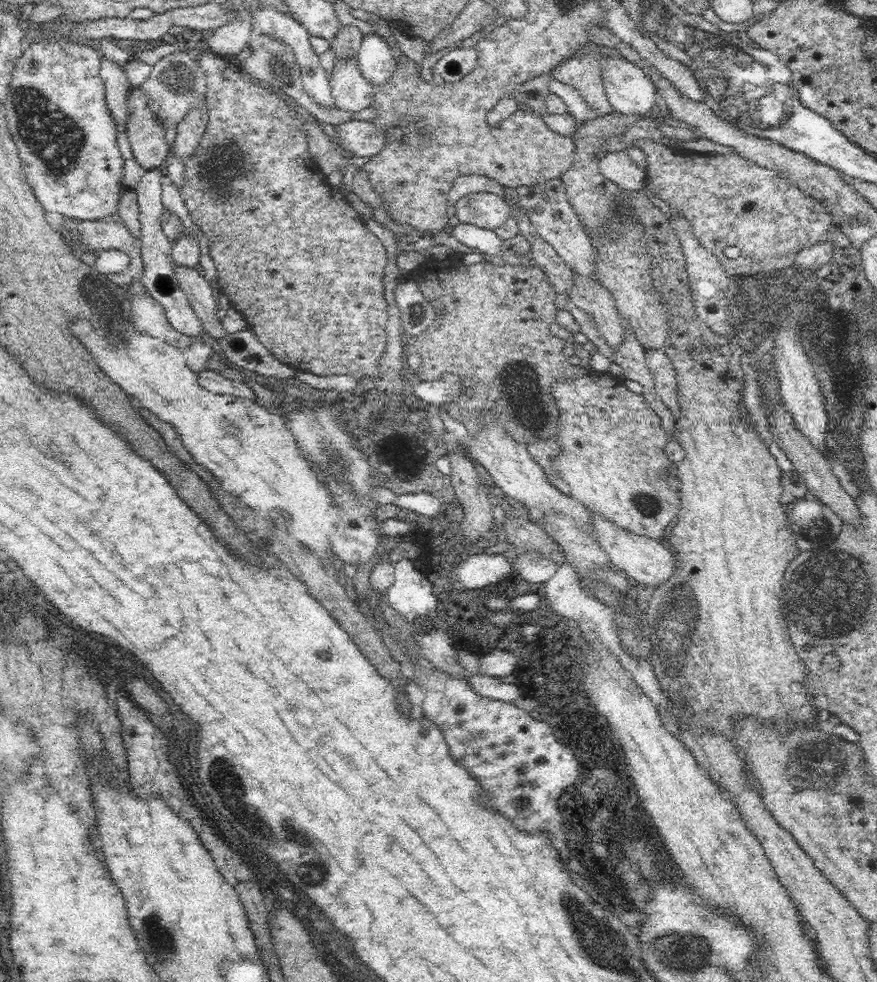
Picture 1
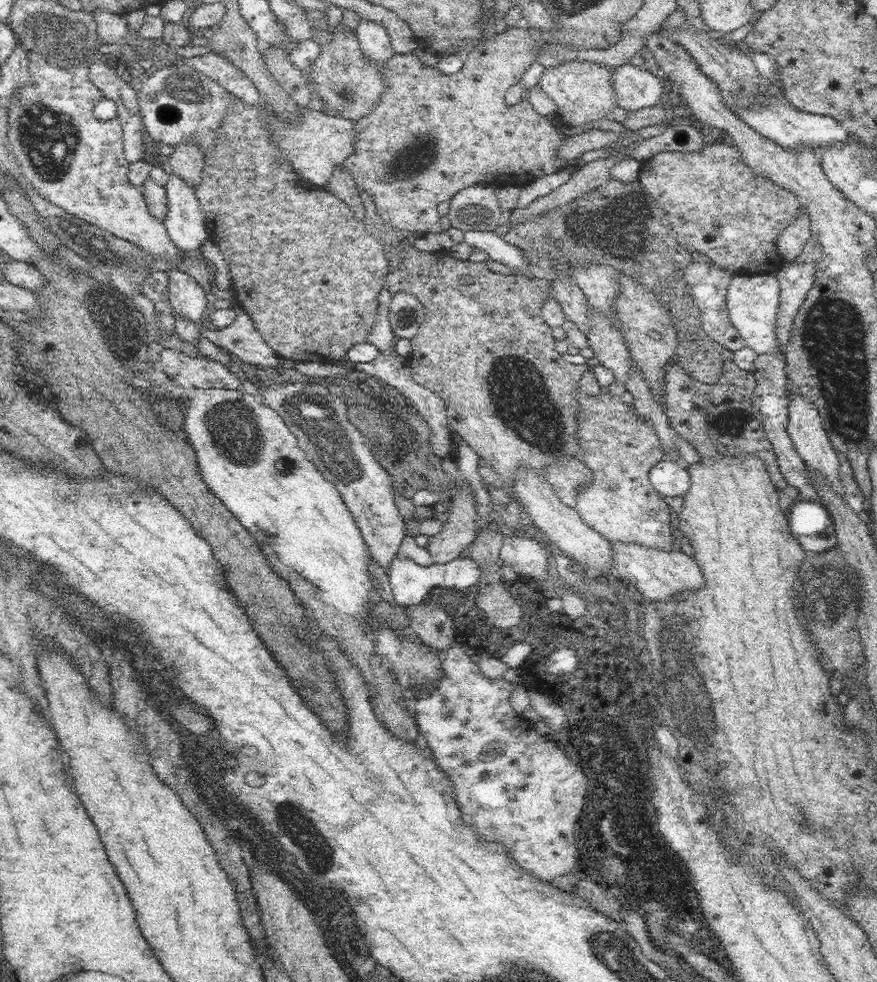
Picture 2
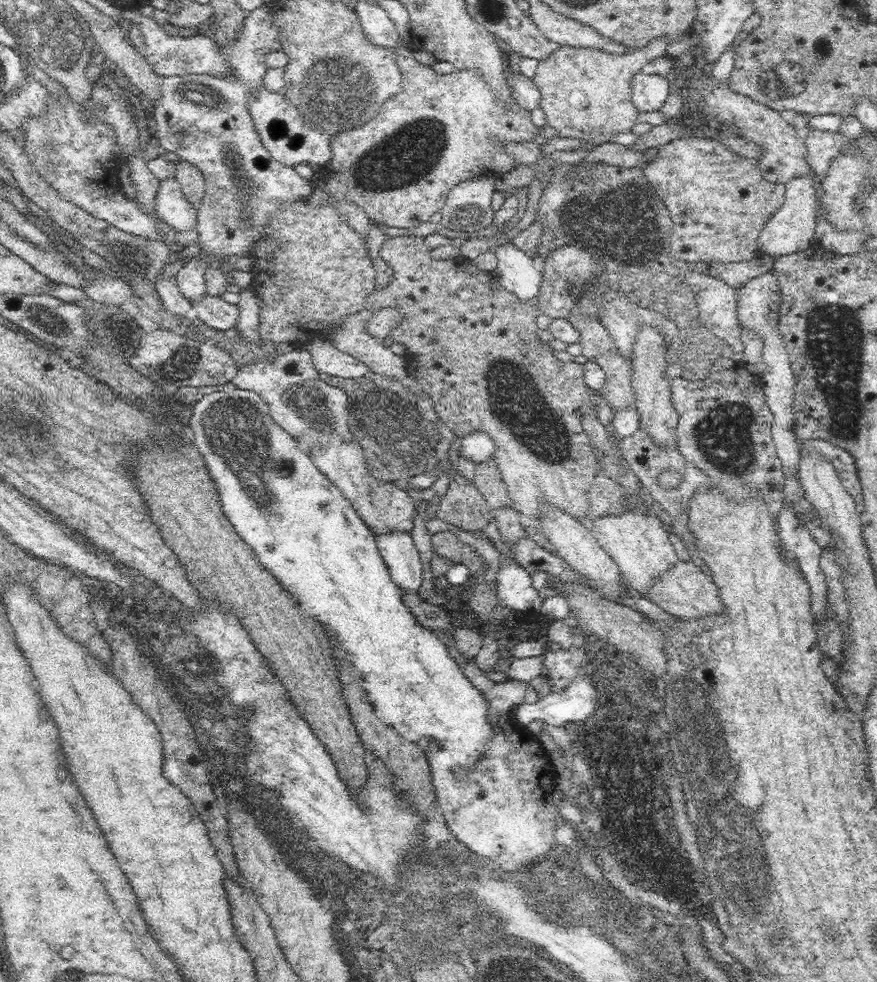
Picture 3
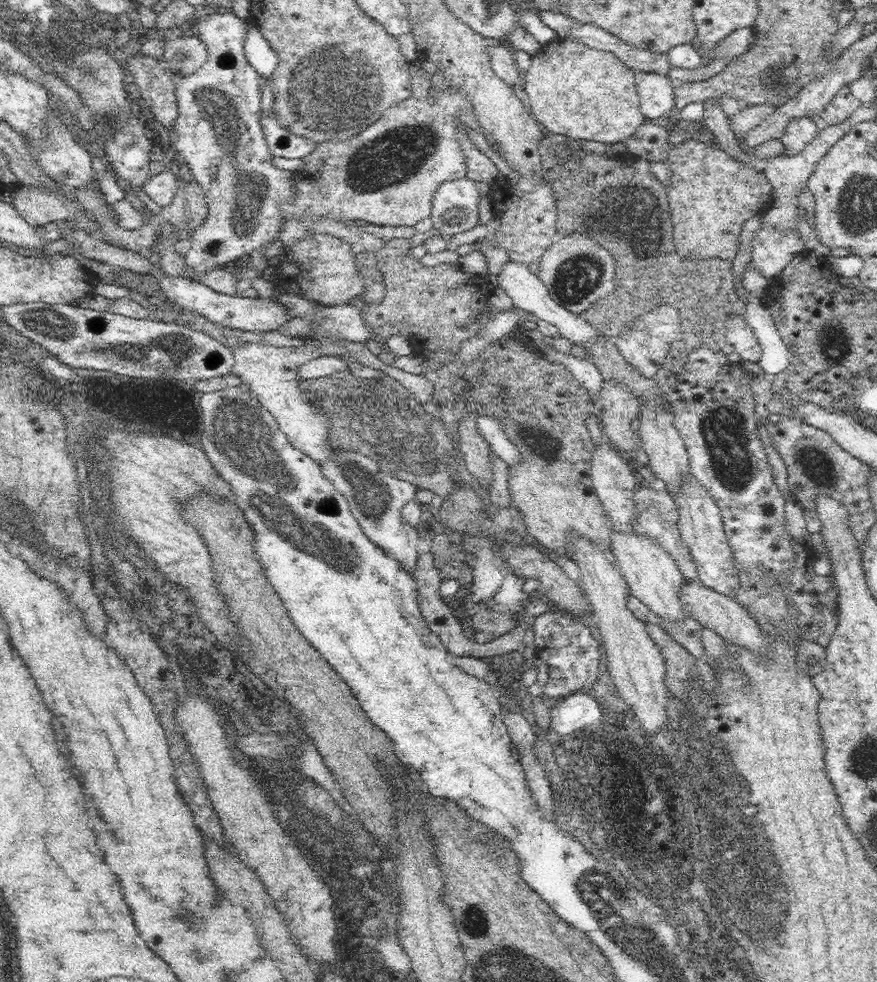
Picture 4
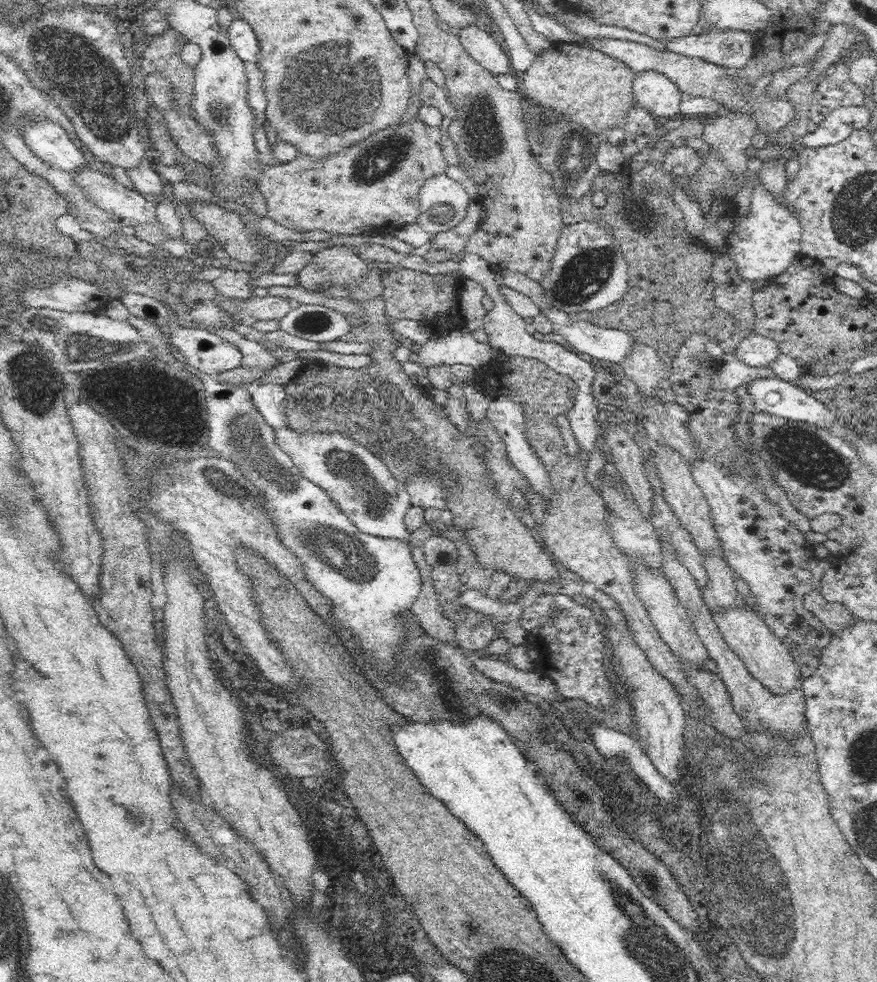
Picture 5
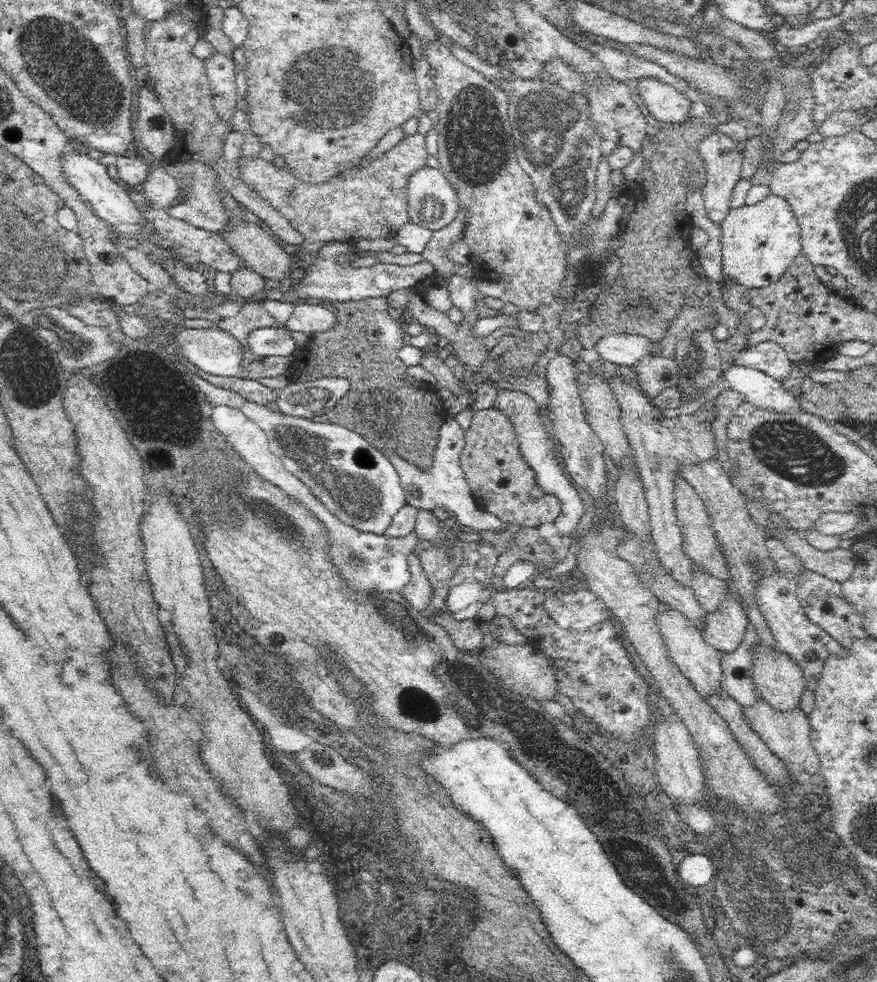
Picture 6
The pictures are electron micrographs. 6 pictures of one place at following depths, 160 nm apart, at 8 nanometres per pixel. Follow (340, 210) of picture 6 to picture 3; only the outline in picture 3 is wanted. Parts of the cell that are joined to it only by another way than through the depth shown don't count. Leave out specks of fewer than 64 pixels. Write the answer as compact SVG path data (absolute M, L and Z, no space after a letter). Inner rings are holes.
M398 44L395 47L397 59L397 66L402 75L402 90L396 96L388 98L386 102L380 107L378 114L372 120L369 120L366 124L358 126L358 128L346 128L342 129L342 132L333 134L330 139L330 148L332 156L325 164L324 178L325 180L321 185L325 187L325 191L331 196L342 200L347 200L353 205L356 205L363 212L369 216L373 223L381 224L382 226L392 228L412 228L418 226L422 222L428 222L432 218L433 214L440 211L445 205L448 193L452 188L461 182L475 179L478 177L493 177L494 179L500 178L502 174L510 172L511 168L514 168L517 164L515 160L509 155L509 153L503 149L504 144L509 142L524 142L531 141L534 137L539 136L537 132L537 126L532 123L532 117L530 117L530 111L520 108L513 96L510 96L510 104L504 106L503 102L491 92L491 87L487 85L484 80L483 74L478 69L465 69L450 74L440 74L434 71L431 66L424 66L417 62L412 56L412 51L409 47L402 44Z

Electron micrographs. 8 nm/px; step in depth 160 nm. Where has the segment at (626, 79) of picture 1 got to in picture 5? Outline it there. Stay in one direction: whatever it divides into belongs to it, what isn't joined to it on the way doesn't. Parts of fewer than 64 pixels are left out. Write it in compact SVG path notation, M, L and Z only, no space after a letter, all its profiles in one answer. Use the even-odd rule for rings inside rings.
M644 70L637 74L633 84L633 97L636 103L660 117L680 117L679 104L685 95L661 72Z

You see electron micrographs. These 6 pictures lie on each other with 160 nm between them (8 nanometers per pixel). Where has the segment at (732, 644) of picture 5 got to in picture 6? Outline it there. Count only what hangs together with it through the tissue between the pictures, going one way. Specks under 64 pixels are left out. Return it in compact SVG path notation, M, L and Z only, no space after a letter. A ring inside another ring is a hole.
M761 641L752 646L752 679L761 698L780 712L798 708L800 696L806 690L806 679L802 668L776 646L774 648L764 646Z

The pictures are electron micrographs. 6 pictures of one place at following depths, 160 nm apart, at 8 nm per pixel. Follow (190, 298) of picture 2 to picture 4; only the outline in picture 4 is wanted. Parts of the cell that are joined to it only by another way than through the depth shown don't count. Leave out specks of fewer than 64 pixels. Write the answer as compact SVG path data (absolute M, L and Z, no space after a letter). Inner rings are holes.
M211 12L206 16L198 17L197 28L195 30L197 37L205 44L207 49L207 59L206 64L196 70L196 72L191 75L182 77L180 81L177 82L176 88L174 88L174 95L176 95L176 105L178 105L178 116L176 120L172 122L170 128L165 128L169 132L169 137L171 142L173 142L173 151L180 160L185 162L187 166L191 169L194 179L199 182L202 190L205 192L206 205L208 205L208 216L206 220L198 225L195 229L190 231L190 242L191 247L186 254L186 265L187 265L187 277L194 282L200 283L200 278L206 275L206 271L210 268L215 269L221 268L225 263L230 262L230 260L245 258L249 256L253 250L262 247L266 242L272 240L274 236L279 236L282 232L284 226L281 225L283 216L279 206L282 201L287 201L291 199L294 194L293 182L291 181L292 172L283 171L278 169L272 163L273 154L267 145L266 139L264 138L264 133L262 132L262 127L260 126L260 114L261 110L261 76L258 72L248 63L248 59L245 55L244 50L244 39L247 30L254 25L249 18L240 18L233 12Z

